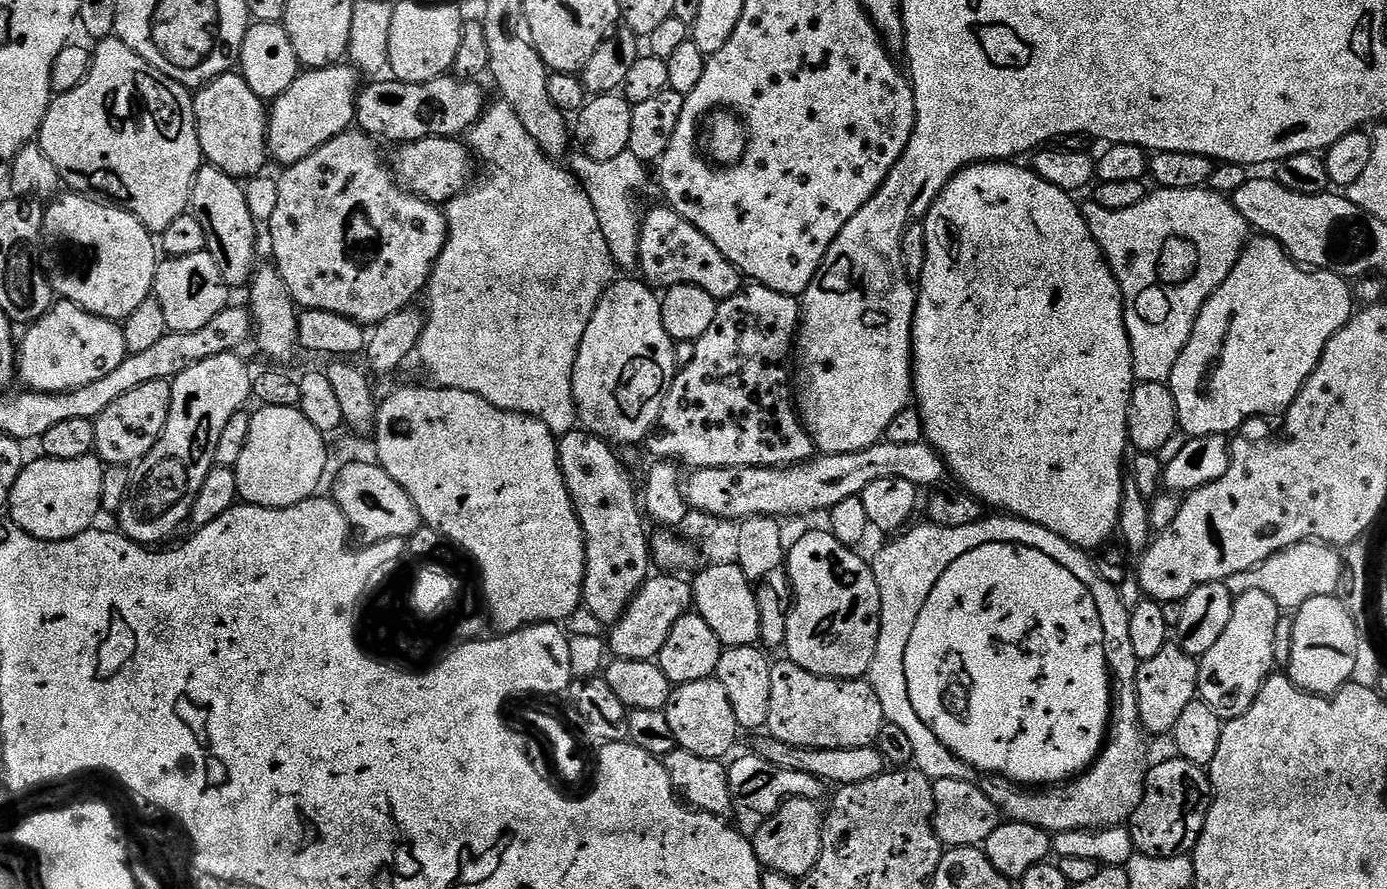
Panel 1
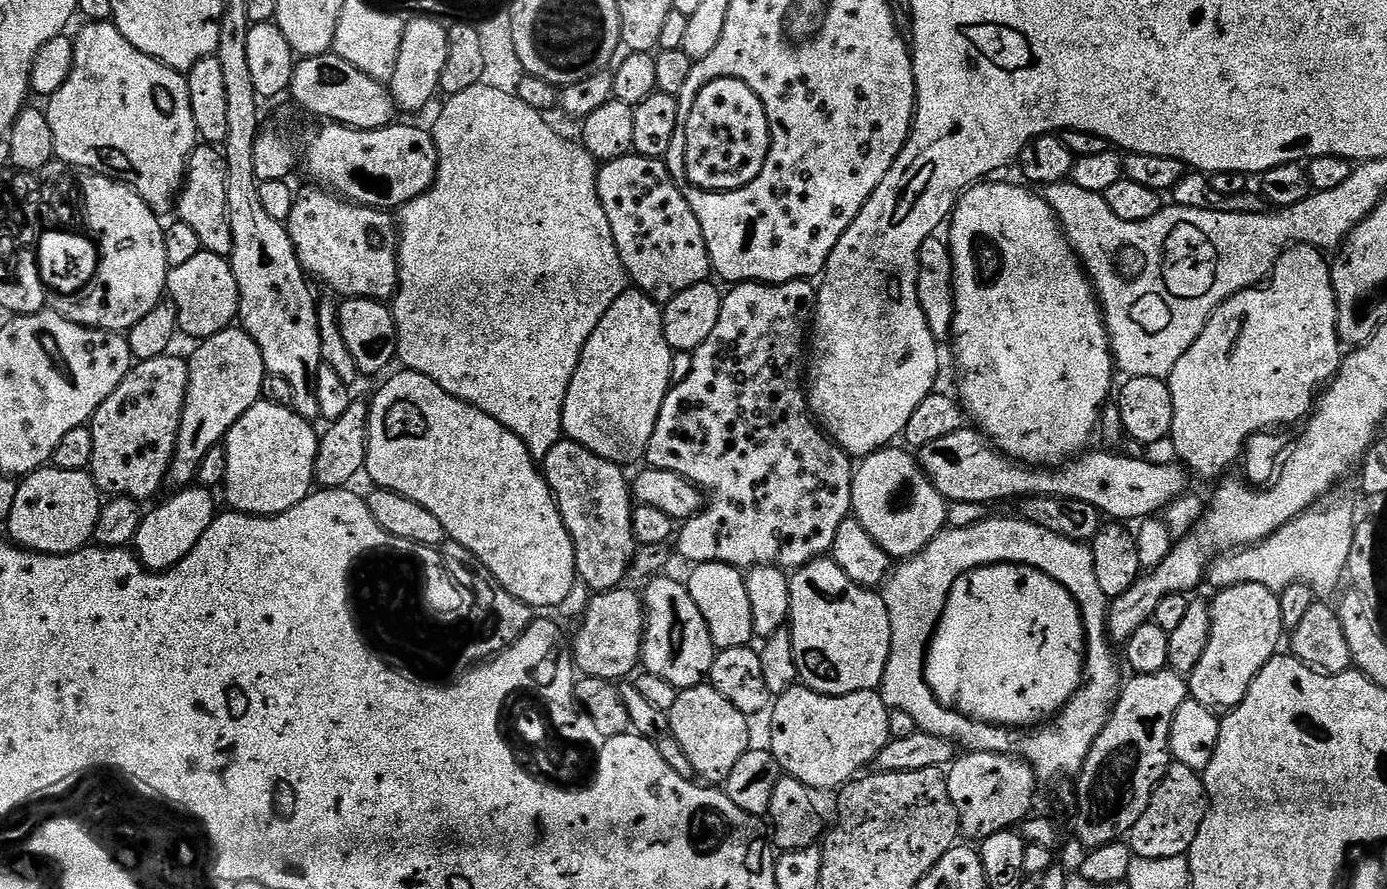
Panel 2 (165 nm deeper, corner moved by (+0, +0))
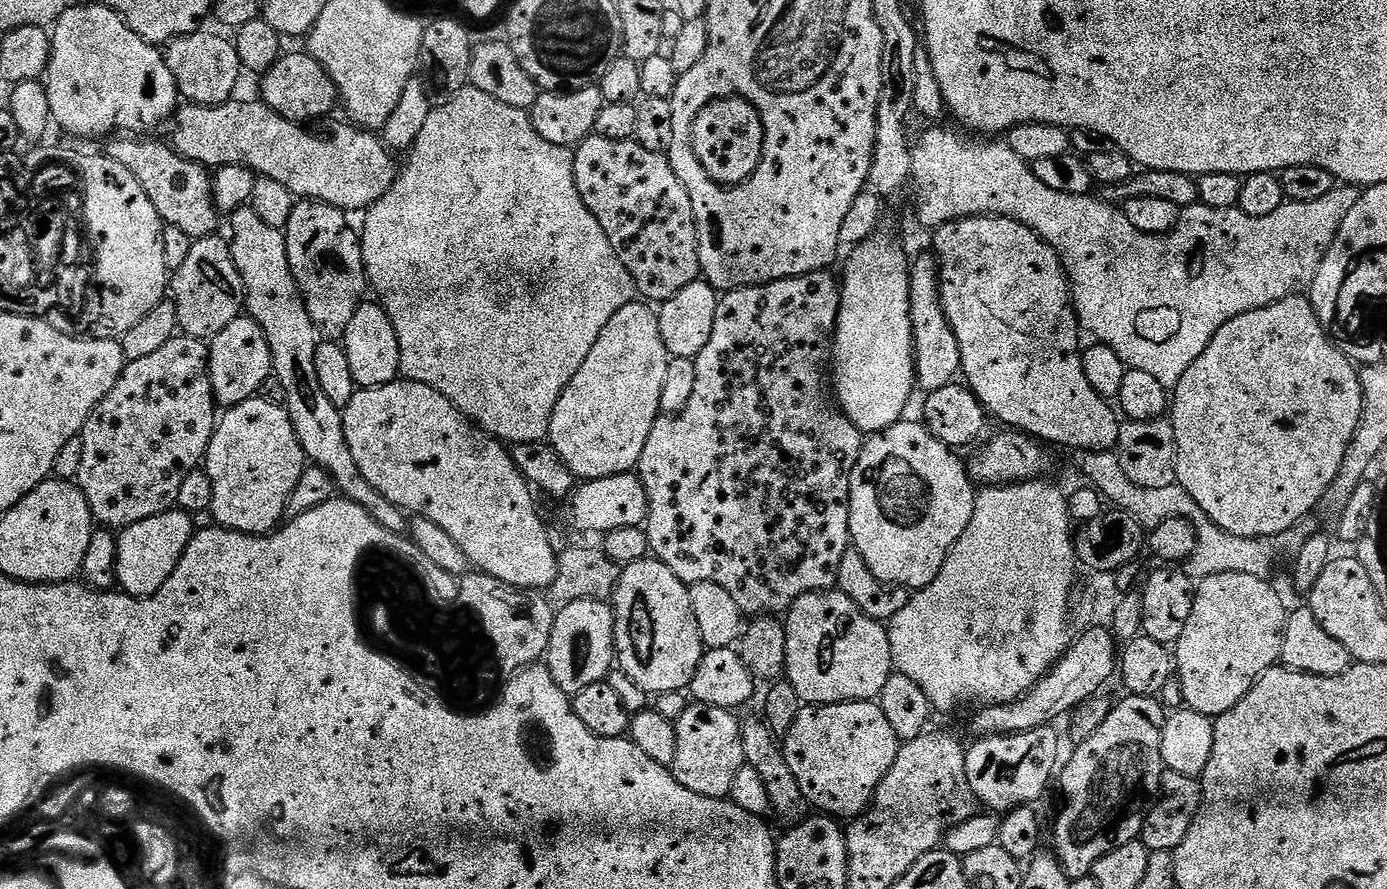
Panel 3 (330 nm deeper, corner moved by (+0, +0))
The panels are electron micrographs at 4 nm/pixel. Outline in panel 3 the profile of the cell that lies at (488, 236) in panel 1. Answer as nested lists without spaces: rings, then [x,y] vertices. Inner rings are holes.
[[[464,87],[443,102],[445,104],[441,108],[440,105],[433,107],[430,118],[426,118],[418,134],[418,142],[414,142],[407,153],[408,165],[399,169],[394,186],[390,186],[390,190],[386,190],[386,194],[382,194],[382,198],[363,213],[360,245],[364,273],[368,275],[371,291],[381,296],[377,297],[394,322],[403,379],[438,390],[438,394],[447,398],[459,412],[505,445],[539,444],[548,440],[554,406],[558,406],[562,390],[570,386],[570,378],[582,370],[582,362],[586,362],[594,342],[598,342],[602,330],[606,330],[606,322],[610,322],[622,306],[637,299],[636,283],[634,278],[630,278],[630,270],[622,266],[622,258],[614,254],[614,246],[610,246],[606,230],[602,230],[598,218],[594,218],[586,202],[582,202],[582,194],[576,185],[576,154],[573,149],[542,138],[525,109],[506,106],[506,102],[498,102],[498,98],[490,98],[490,94],[477,88]]]

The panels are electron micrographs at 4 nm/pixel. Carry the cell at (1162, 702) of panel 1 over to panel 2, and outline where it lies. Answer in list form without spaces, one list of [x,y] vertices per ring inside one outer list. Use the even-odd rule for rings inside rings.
[[[1165,670],[1141,676],[1132,674],[1129,677],[1120,691],[1116,705],[1112,707],[1112,713],[1102,734],[1098,734],[1074,784],[1076,790],[1074,807],[1076,832],[1080,835],[1081,842],[1085,844],[1085,849],[1088,850],[1123,841],[1138,822],[1138,818],[1146,810],[1154,790],[1160,784],[1160,779],[1168,770],[1170,763],[1168,743],[1170,742],[1170,726],[1174,722],[1174,714],[1178,714],[1178,706],[1182,706],[1182,702],[1190,699],[1188,681],[1181,673]]]

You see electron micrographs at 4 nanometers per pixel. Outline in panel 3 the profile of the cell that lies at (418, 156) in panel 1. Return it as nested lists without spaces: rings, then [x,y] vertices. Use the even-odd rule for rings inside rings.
[[[233,98],[213,108],[205,104],[185,103],[175,113],[170,143],[179,156],[193,160],[195,164],[203,164],[209,170],[225,168],[228,164],[244,164],[257,177],[265,176],[274,178],[274,182],[282,182],[282,186],[286,186],[286,190],[290,190],[297,198],[321,200],[323,204],[343,208],[345,213],[353,214],[368,209],[374,202],[378,202],[378,198],[382,198],[382,194],[386,194],[386,190],[390,190],[390,186],[394,186],[398,163],[397,157],[384,147],[379,135],[351,122],[343,123],[325,132],[311,132],[311,127],[282,118],[263,102],[255,104],[252,100]]]

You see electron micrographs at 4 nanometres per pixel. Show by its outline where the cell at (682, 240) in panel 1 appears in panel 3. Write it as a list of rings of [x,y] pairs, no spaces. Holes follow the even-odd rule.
[[[595,134],[577,144],[574,151],[582,202],[606,230],[614,254],[622,258],[622,266],[634,278],[637,293],[645,301],[663,302],[701,279],[694,206],[667,155],[646,150],[635,138],[615,140]]]

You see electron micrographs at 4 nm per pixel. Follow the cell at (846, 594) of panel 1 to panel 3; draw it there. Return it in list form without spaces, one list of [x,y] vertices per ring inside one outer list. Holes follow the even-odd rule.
[[[825,590],[802,594],[787,609],[784,620],[786,630],[786,680],[797,691],[805,705],[845,704],[847,700],[875,701],[882,694],[882,686],[894,675],[892,647],[888,629],[883,623],[870,618],[846,594],[839,590]]]

